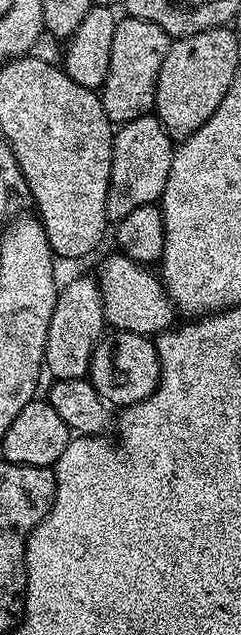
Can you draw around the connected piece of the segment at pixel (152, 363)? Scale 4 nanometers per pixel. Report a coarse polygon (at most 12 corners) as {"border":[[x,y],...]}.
{"border":[[109,332],[87,376],[109,406],[145,401],[160,381],[143,333]]}

